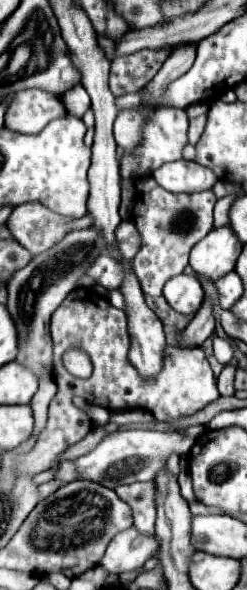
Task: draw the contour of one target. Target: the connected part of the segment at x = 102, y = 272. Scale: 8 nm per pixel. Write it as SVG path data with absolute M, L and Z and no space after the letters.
M103 253L95 259L95 263L89 265L89 271L85 271L85 275L95 279L95 283L105 289L117 289L123 279L123 267L111 255Z

